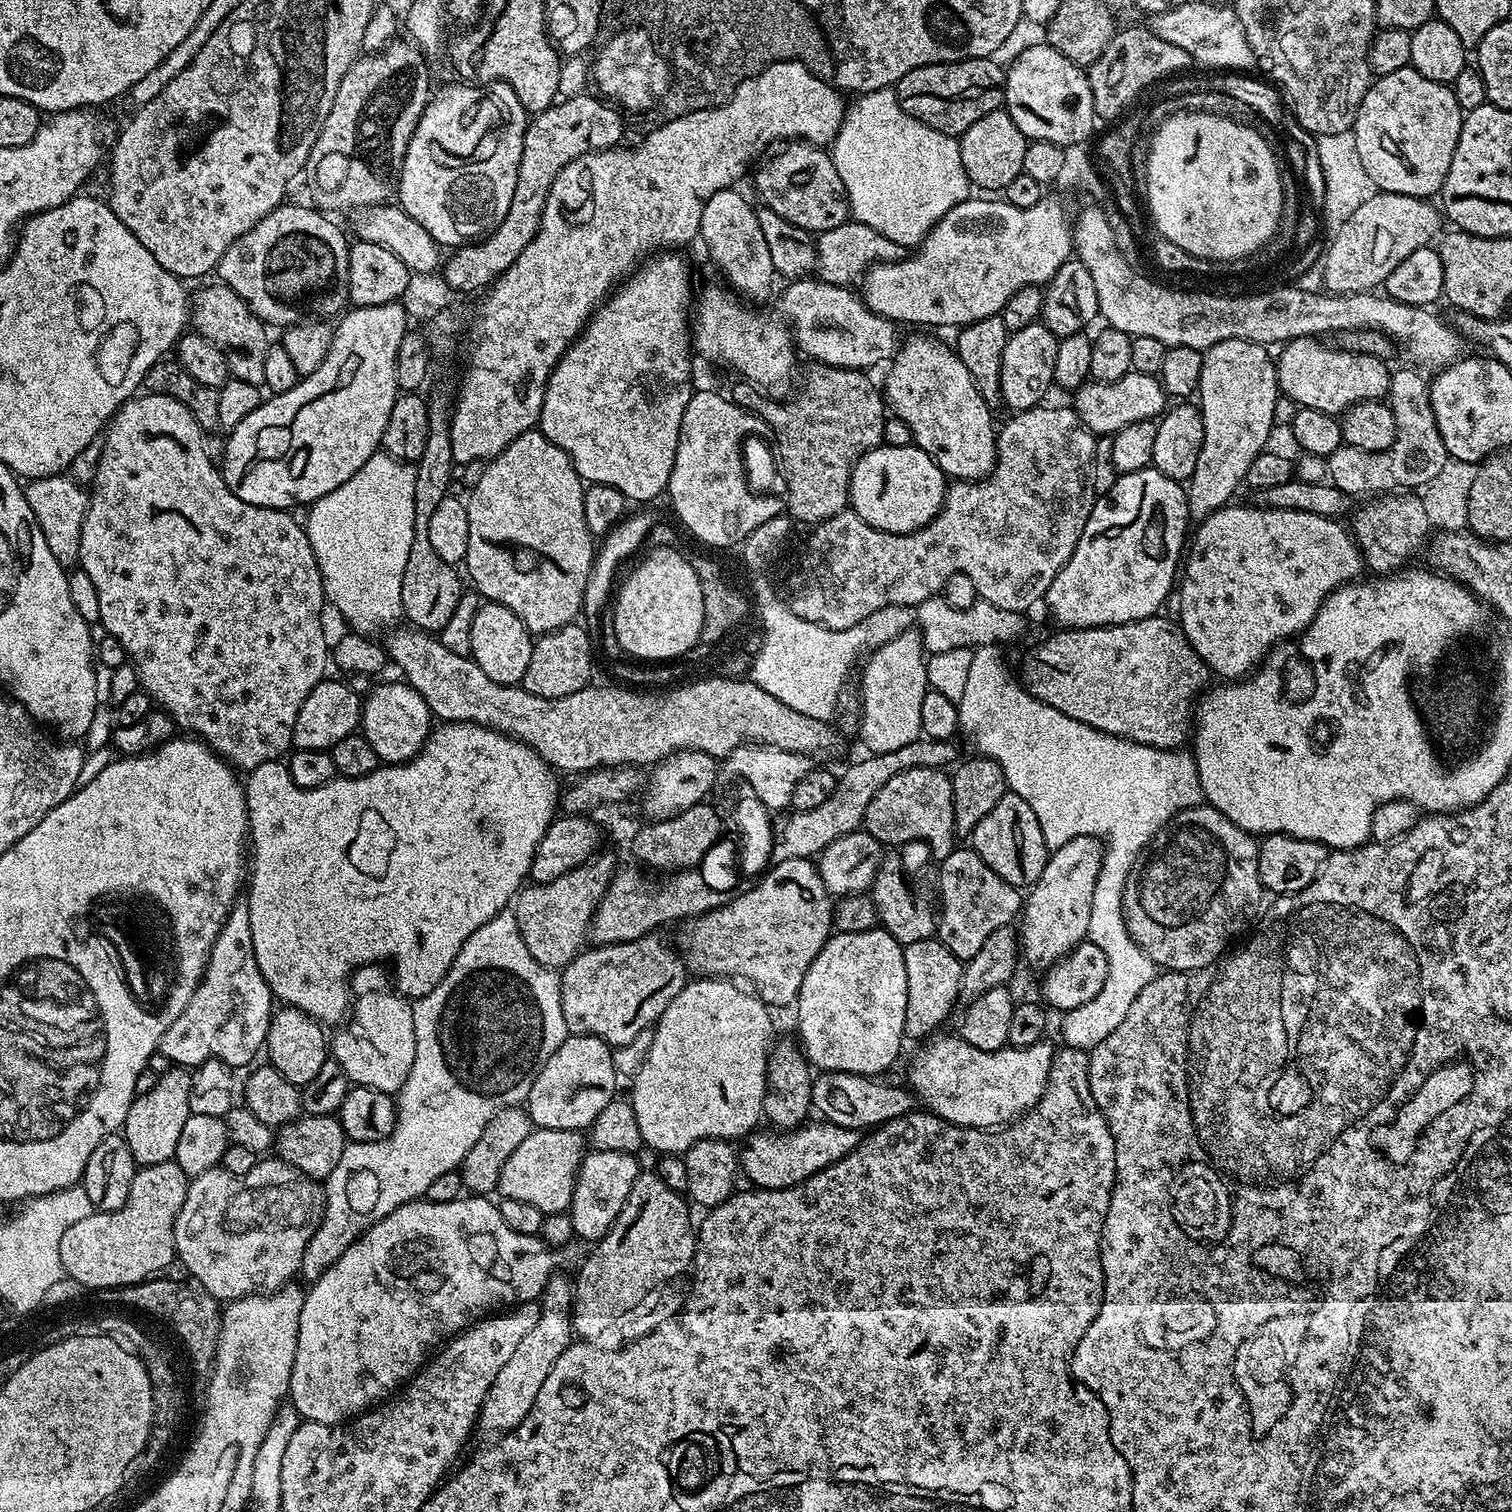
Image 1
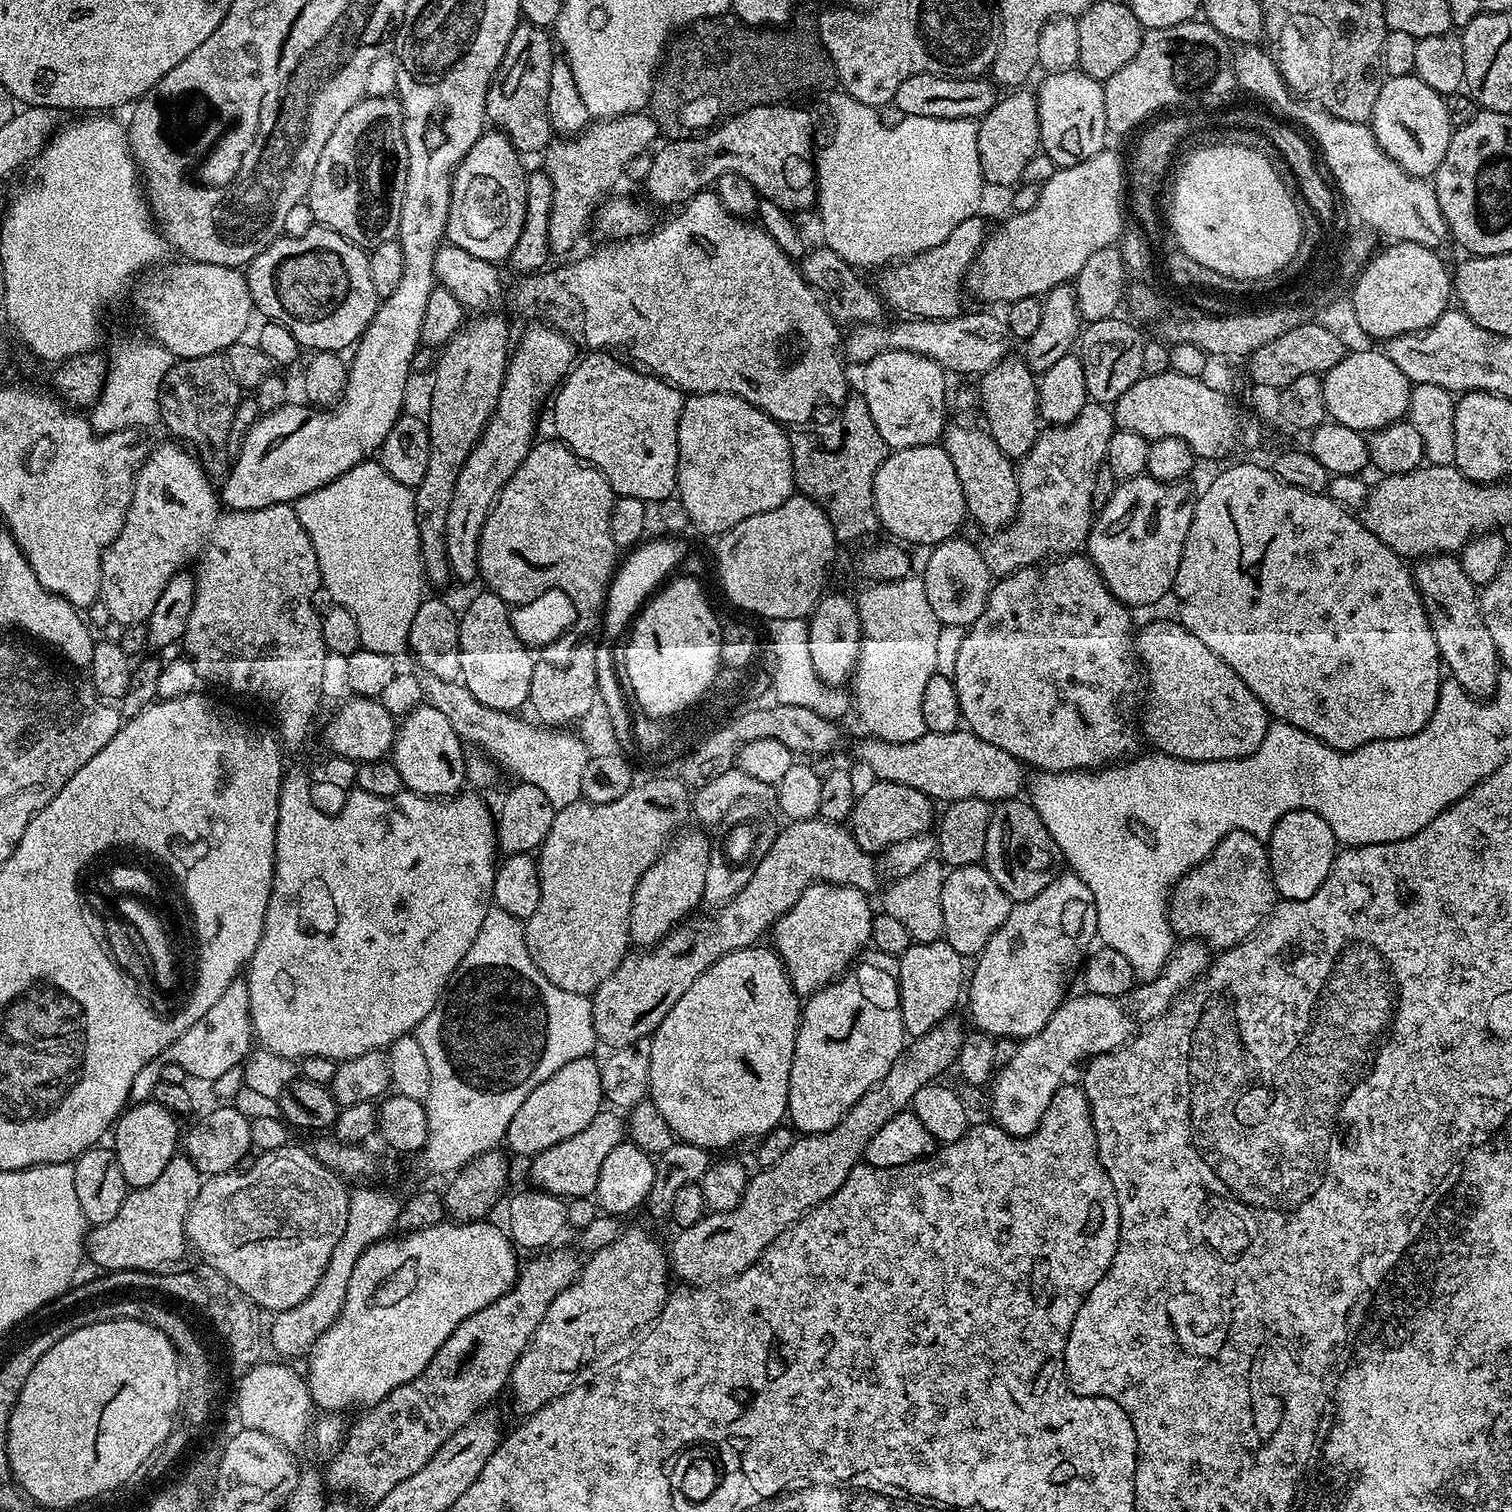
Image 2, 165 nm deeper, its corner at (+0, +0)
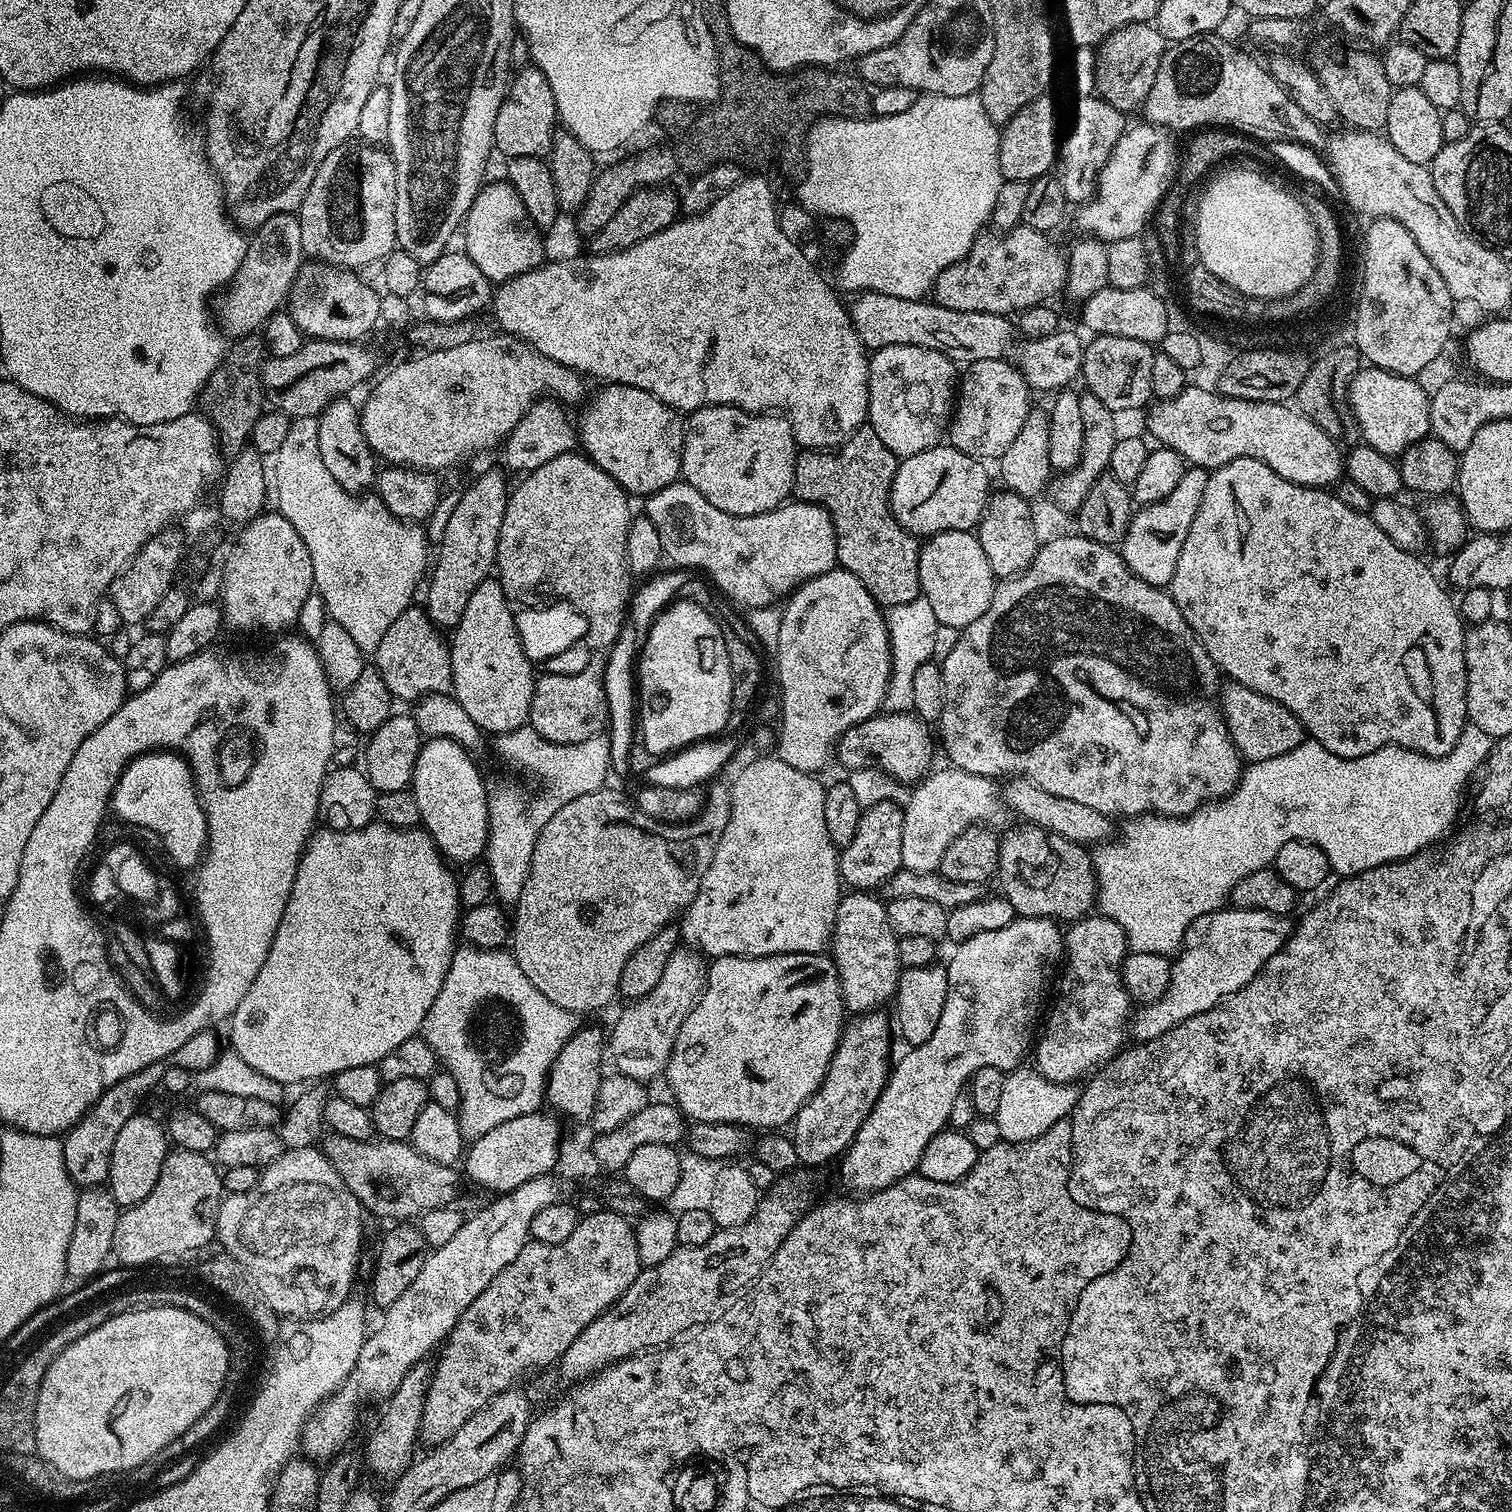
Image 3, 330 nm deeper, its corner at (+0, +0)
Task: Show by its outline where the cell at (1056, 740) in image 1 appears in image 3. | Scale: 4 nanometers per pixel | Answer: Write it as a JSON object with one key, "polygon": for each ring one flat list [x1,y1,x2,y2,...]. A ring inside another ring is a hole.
{"polygon":[[1466,726,1462,730,1460,740,1450,750,1450,754,1445,756,1424,756,1420,752,1415,752,1409,748,1399,748,1391,744,1385,748,1374,750,1374,754,1366,754,1362,758,1347,760,1341,756,1330,754,1326,746,1322,746,1318,741,1305,738,1301,744,1294,746,1294,750,1286,750,1286,754,1278,754,1278,758,1266,758,1249,763,1240,773,1240,781,1236,783,1236,788,1230,795,1222,800,1214,800,1200,805,1191,816,1157,816,1149,814,1146,816,1133,816,1125,819,1124,824,1119,825,1118,835,1101,843,1092,852,1092,865,1096,871,1096,904,1099,915,1113,920,1122,928,1124,936,1128,940,1128,947,1133,952,1142,954,1162,954,1171,957,1181,951,1184,943,1184,935,1194,922,1194,918,1202,918,1202,914,1214,912,1229,899,1232,887,1242,878,1254,874,1258,870,1269,867,1275,861,1278,850,1286,846,1286,842,1291,840,1308,840,1311,844,1316,844,1323,850,1328,859,1329,869,1333,873,1337,872,1337,877,1347,878,1357,876,1366,870,1374,870,1383,864,1393,864,1396,861,1407,860,1409,856,1417,856,1420,852,1431,849,1432,843,1451,826,1456,820,1456,815,1460,812,1460,791,1468,784,1468,779,1472,775,1483,769,1488,755,1492,752,1494,738,1490,734,1482,734,1482,730]]}

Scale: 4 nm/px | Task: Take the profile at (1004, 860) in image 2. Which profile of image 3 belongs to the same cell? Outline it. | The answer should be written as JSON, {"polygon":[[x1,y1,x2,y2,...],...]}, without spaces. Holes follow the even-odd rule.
{"polygon":[[1027,822,1017,823,1017,828,1009,830,1005,836,999,837,1000,841,1000,871,998,873,998,881,1002,887,1002,895,1010,902,1010,906,1014,906,1017,917,1021,916,1046,916,1057,922,1075,922,1091,913,1096,904,1096,871,1092,865,1092,852,1083,844,1075,844,1066,838,1062,838,1062,834,1054,834,1050,830,1042,830,1038,826]]}

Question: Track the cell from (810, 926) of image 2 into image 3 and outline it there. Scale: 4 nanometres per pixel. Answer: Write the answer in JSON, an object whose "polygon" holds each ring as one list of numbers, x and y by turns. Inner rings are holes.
{"polygon":[[864,890,841,895,836,925,832,927,830,955,840,976,845,1009,852,1014,883,1009,883,1004,895,997,902,971,898,937,888,921,885,901,872,896]]}

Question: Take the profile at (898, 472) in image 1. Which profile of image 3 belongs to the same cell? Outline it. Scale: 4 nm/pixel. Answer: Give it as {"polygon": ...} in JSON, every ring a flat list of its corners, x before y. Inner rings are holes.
{"polygon":[[941,442,922,454,903,457,896,465,890,490,894,518,907,532,927,538,939,532,973,531,979,525,988,504,988,472,981,461,962,454,962,450]]}

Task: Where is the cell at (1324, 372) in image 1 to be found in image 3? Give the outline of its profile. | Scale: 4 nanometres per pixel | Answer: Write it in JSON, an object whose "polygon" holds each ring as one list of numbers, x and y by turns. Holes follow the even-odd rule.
{"polygon":[[1361,367,1348,387,1348,404,1360,427,1363,443,1389,458,1399,458,1414,442,1430,432,1429,393,1411,376,1399,376,1384,368]]}

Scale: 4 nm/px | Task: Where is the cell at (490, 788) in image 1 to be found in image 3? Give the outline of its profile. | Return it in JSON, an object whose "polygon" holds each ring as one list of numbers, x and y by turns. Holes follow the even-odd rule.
{"polygon":[[373,822,364,828,328,831,332,832,317,831,305,846,304,853,300,855,298,874,294,878,294,886,290,890,282,922,278,922,274,942,270,942,266,962,262,962,258,978,250,982,250,990,246,990,242,1002,238,1002,230,1017,231,1051,237,1052,242,1062,254,1066,254,1070,266,1074,266,1078,274,1078,274,1082,285,1086,300,1084,303,1080,320,1082,316,1080,322,1079,323,1076,333,1078,340,1071,354,1066,379,1065,380,1060,390,1054,390,1050,398,1050,402,1042,417,1035,423,1029,426,1014,430,1014,430,1006,434,1006,434,998,438,998,438,990,442,990,446,970,450,970,452,953,458,944,462,915,458,876,457,873,451,872,453,869,442,859,436,843,423,827,395,828,383,822]]}

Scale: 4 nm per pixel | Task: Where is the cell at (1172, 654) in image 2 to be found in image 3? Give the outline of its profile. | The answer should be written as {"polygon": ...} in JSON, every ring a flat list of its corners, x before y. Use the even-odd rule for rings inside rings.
{"polygon":[[1228,682,1220,689,1220,710,1228,727,1230,738,1245,761,1255,762,1266,758,1278,758,1286,750,1294,750,1306,738,1302,722,1286,706,1250,690,1235,682]]}

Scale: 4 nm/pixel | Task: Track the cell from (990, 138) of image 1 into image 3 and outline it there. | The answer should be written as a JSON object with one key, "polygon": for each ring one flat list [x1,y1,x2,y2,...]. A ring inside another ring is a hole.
{"polygon":[[1045,94,1022,106,1022,110,1018,110,1014,118,1000,128,998,162,1005,180,1031,182,1053,171,1058,160,1058,132,1056,136,1056,104,1050,97]]}

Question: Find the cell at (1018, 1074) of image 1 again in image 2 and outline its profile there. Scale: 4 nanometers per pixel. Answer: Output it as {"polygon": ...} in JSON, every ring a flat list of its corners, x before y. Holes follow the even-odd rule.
{"polygon":[[1181,939,1155,980,1137,983,1121,996,1069,995,1054,1010,1050,1022,1038,1034,1017,1047,1014,1058,995,1073,991,1081,992,1116,995,1127,1011,1136,1029,1136,1044,1121,1050,1098,1065,1083,1066,1075,1080,1059,1101,1056,1121,1048,1137,1032,1168,1011,1181,994,1187,993,1207,973,1210,949,1198,940]]}

